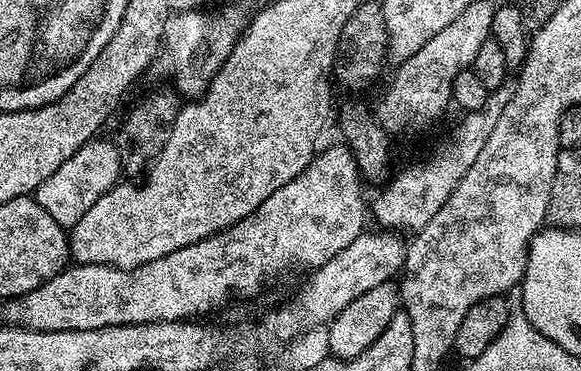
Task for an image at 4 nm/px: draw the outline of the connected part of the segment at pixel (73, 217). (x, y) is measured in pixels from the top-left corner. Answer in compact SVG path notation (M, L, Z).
M89 141L73 152L73 156L69 156L69 160L53 172L53 176L46 178L35 189L33 197L37 204L41 204L41 208L45 208L45 212L49 212L49 216L65 228L75 226L77 220L81 220L81 216L85 216L85 212L89 212L89 208L93 208L93 204L97 204L97 200L101 200L101 196L105 196L105 192L112 190L120 181L118 145L114 141L99 141Z

